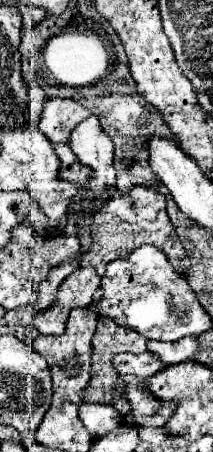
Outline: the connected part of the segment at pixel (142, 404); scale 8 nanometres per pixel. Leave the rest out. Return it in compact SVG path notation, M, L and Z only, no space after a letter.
M150 351L140 355L122 353L116 357L114 365L116 371L124 377L124 381L128 381L126 397L132 405L132 417L128 419L128 423L150 425L150 427L166 425L172 413L176 411L176 405L164 403L148 391L148 381L166 367L160 361L160 357L156 357Z

